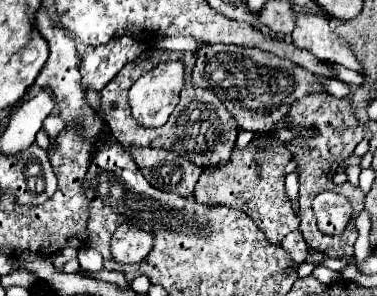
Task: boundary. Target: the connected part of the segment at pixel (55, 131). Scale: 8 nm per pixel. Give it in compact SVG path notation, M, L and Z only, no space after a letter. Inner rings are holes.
M53 113L53 115L49 115L49 117L43 121L43 129L47 131L49 139L53 141L53 139L57 139L57 135L65 129L65 125L61 125L61 117L57 117L57 113Z

